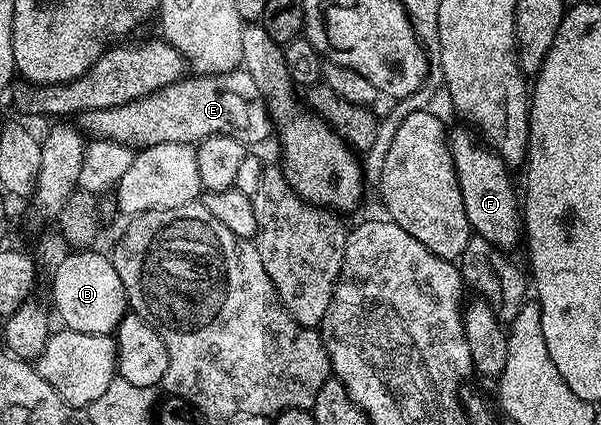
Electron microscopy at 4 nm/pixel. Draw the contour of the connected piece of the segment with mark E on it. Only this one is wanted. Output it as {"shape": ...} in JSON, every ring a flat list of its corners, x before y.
{"shape":[[237,70,218,76,194,74,189,78,176,80,154,94,146,94,122,106,79,113,79,131,92,140,109,140,131,150,162,146,166,142,196,146,211,136,229,136,245,146,252,146,273,135,268,103,248,72]]}

